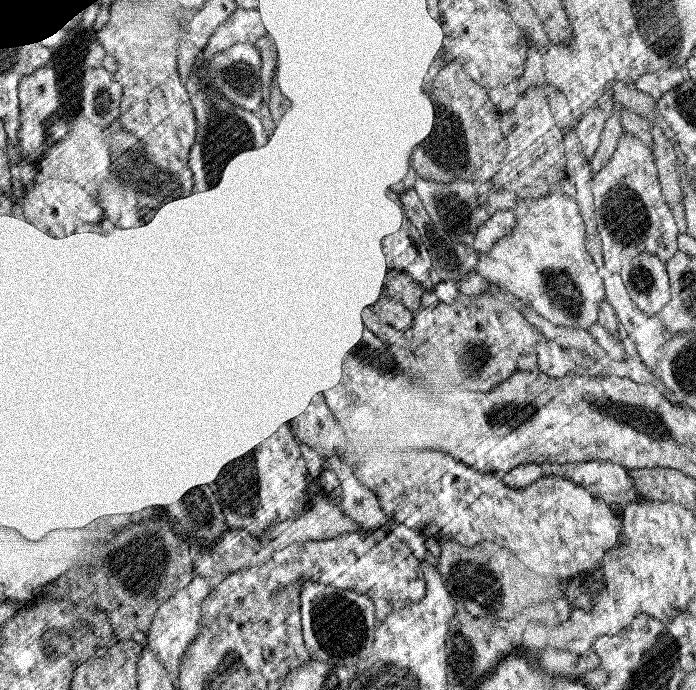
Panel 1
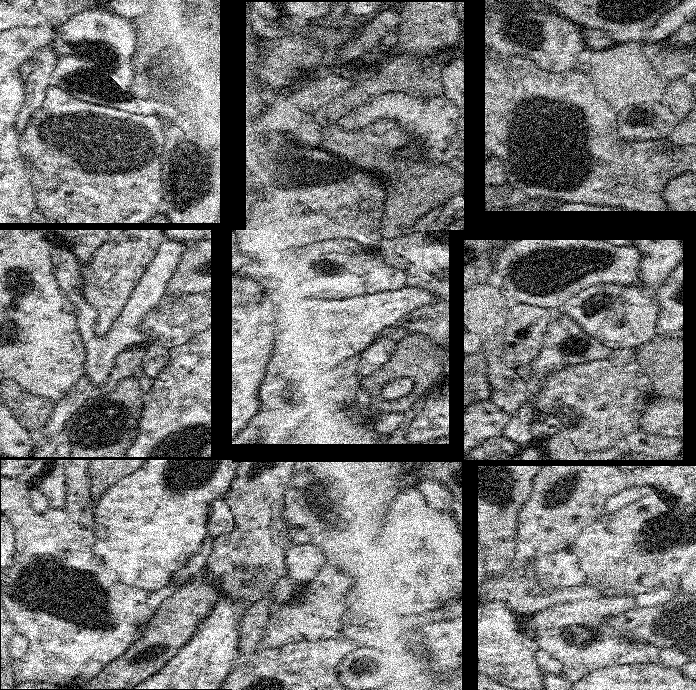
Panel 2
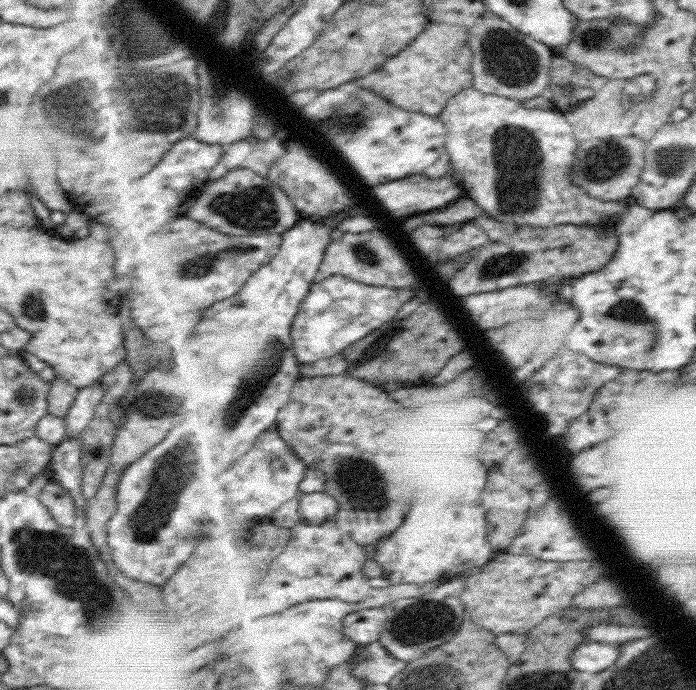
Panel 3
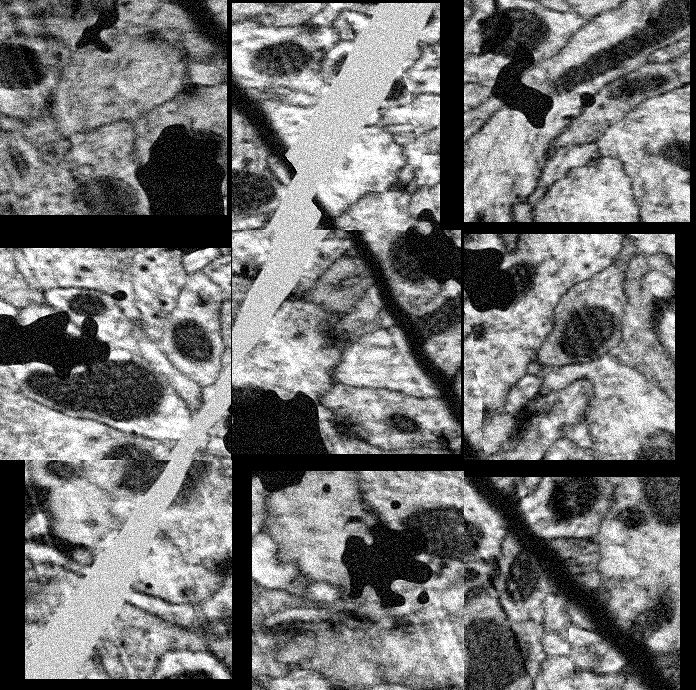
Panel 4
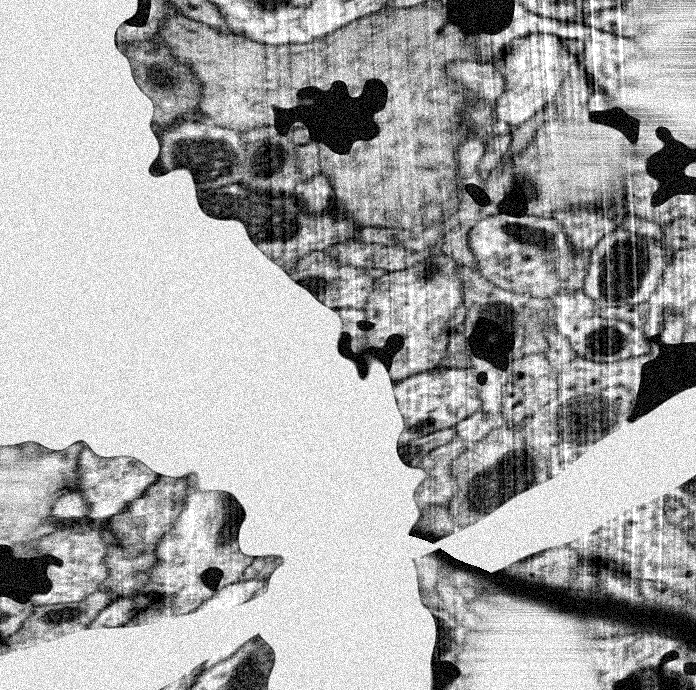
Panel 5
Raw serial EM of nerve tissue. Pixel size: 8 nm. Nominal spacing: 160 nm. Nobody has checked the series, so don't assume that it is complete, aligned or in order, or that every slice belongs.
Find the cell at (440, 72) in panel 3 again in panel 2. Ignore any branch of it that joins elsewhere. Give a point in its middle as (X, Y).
(405, 73)

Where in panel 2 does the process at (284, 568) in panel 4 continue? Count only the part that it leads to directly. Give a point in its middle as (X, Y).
(437, 119)

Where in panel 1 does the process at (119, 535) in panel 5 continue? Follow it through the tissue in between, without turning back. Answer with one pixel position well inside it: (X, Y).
(605, 480)

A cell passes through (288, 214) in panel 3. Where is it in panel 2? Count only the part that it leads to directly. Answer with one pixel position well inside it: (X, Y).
(205, 266)

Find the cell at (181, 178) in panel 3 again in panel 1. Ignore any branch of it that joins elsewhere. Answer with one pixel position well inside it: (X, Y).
(339, 625)

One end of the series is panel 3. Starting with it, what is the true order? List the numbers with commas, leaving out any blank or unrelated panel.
3, 2, 4, 1, 5

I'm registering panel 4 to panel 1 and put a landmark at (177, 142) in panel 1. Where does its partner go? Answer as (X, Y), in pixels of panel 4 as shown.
(102, 439)

